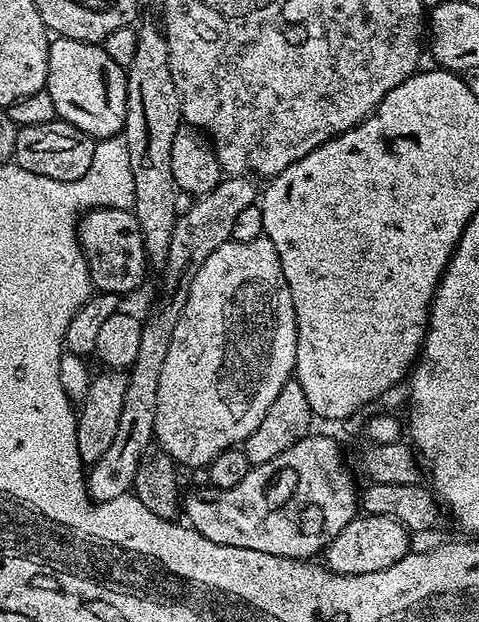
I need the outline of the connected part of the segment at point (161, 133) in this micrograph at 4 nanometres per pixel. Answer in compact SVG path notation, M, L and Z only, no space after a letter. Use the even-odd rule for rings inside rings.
M160 28L137 29L135 59L125 74L127 87L127 115L123 136L127 151L131 154L131 179L135 183L135 199L132 213L139 219L143 231L145 255L150 266L161 267L167 259L172 229L179 216L177 194L179 192L171 171L171 147L177 130L182 128L181 100L171 79L169 48Z

